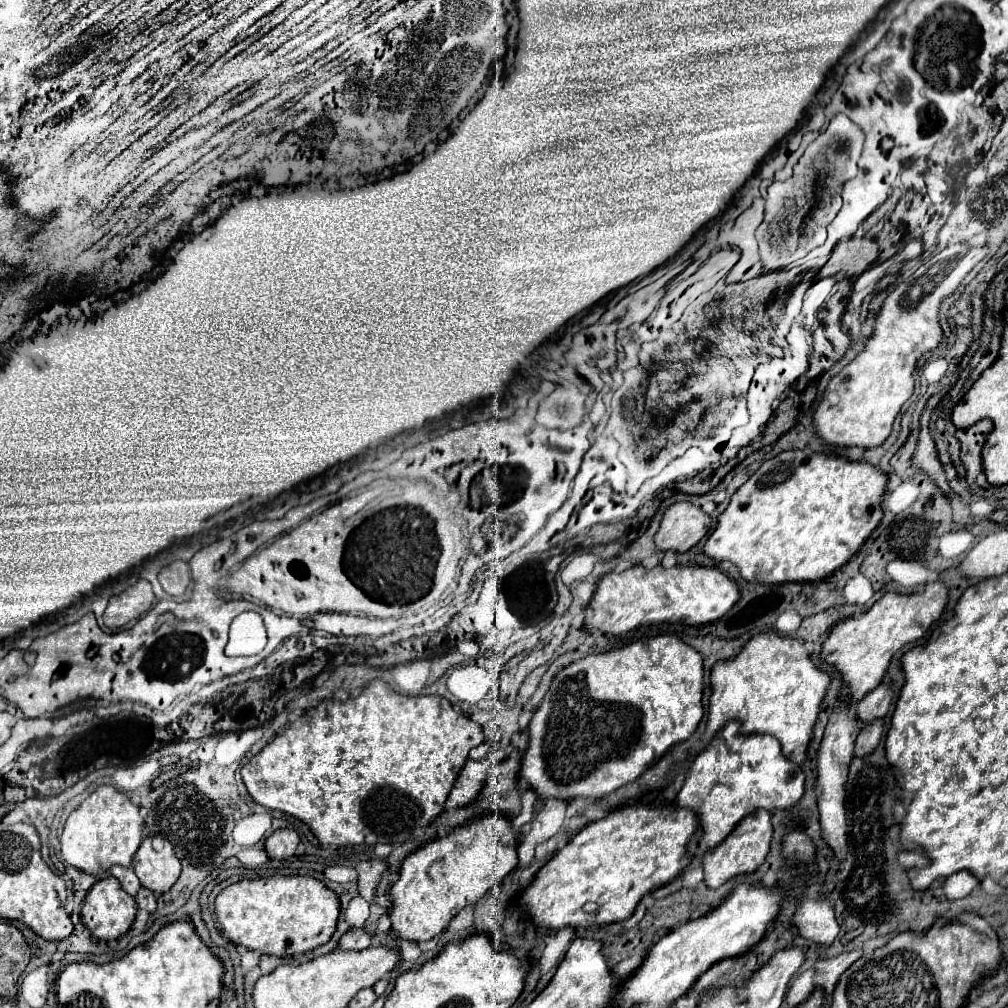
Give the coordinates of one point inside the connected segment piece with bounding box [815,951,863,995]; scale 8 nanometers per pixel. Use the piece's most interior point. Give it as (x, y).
(827, 972)

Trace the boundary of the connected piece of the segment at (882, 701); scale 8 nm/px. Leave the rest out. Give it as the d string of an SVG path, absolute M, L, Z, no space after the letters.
M883 679L877 689L869 691L869 693L857 703L857 717L859 717L863 723L869 723L869 721L879 719L879 717L885 717L891 699L893 699L893 683L891 683L889 679Z

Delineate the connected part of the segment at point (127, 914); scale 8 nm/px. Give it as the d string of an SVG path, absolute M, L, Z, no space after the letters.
M115 877L97 881L83 901L83 923L97 939L117 939L125 935L137 913L135 899L125 893Z

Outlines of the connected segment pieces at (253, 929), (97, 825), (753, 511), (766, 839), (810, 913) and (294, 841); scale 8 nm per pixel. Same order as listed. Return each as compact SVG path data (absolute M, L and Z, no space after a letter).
M309 875L243 879L223 889L215 899L217 923L233 945L275 957L305 953L327 943L335 931L337 915L339 897L323 881Z
M101 785L75 811L69 813L61 835L61 855L69 865L91 875L97 875L99 869L107 871L113 865L129 867L143 841L143 823L139 807L133 805L127 795L119 793L111 785Z
M795 449L795 451L783 451L777 457L765 461L749 479L747 483L743 483L731 497L729 507L717 517L717 527L715 531L709 535L709 539L705 541L703 553L715 561L729 561L739 569L739 575L749 581L749 583L763 583L763 585L777 585L777 583L813 583L813 581L823 581L827 579L835 569L839 569L841 565L845 565L855 553L857 549L863 545L863 541L871 535L871 531L879 525L883 511L881 511L881 497L887 485L887 475L881 473L879 467L873 467L869 463L851 463L839 457L827 457L827 455L819 455L813 453L809 449Z
M763 809L747 815L731 833L727 839L723 839L717 847L709 849L703 855L703 873L705 873L705 885L711 889L717 889L723 885L727 879L741 875L741 873L751 873L757 867L763 865L769 847L771 847L771 837L773 837L773 825L771 825L771 815L765 813Z
M809 877L811 887L803 895L803 903L797 907L793 923L799 933L819 945L829 945L839 933L839 925L835 921L835 911L829 903L817 903L817 881Z
M277 829L265 839L265 851L271 859L289 859L295 855L295 847L299 845L299 835L293 829Z

